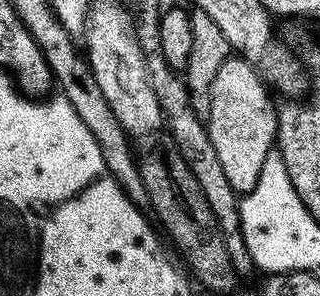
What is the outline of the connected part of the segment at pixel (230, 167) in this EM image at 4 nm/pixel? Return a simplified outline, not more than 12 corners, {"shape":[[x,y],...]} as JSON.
{"shape":[[228,56],[207,135],[236,195],[257,184],[279,132],[259,71]]}

